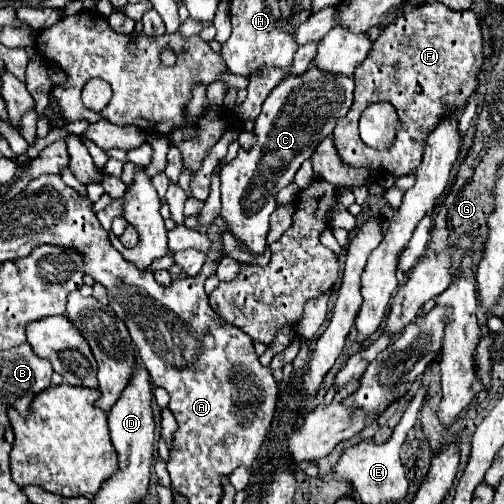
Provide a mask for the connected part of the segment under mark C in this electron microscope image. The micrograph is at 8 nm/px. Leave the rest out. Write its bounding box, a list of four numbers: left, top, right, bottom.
[221,66,353,256]

